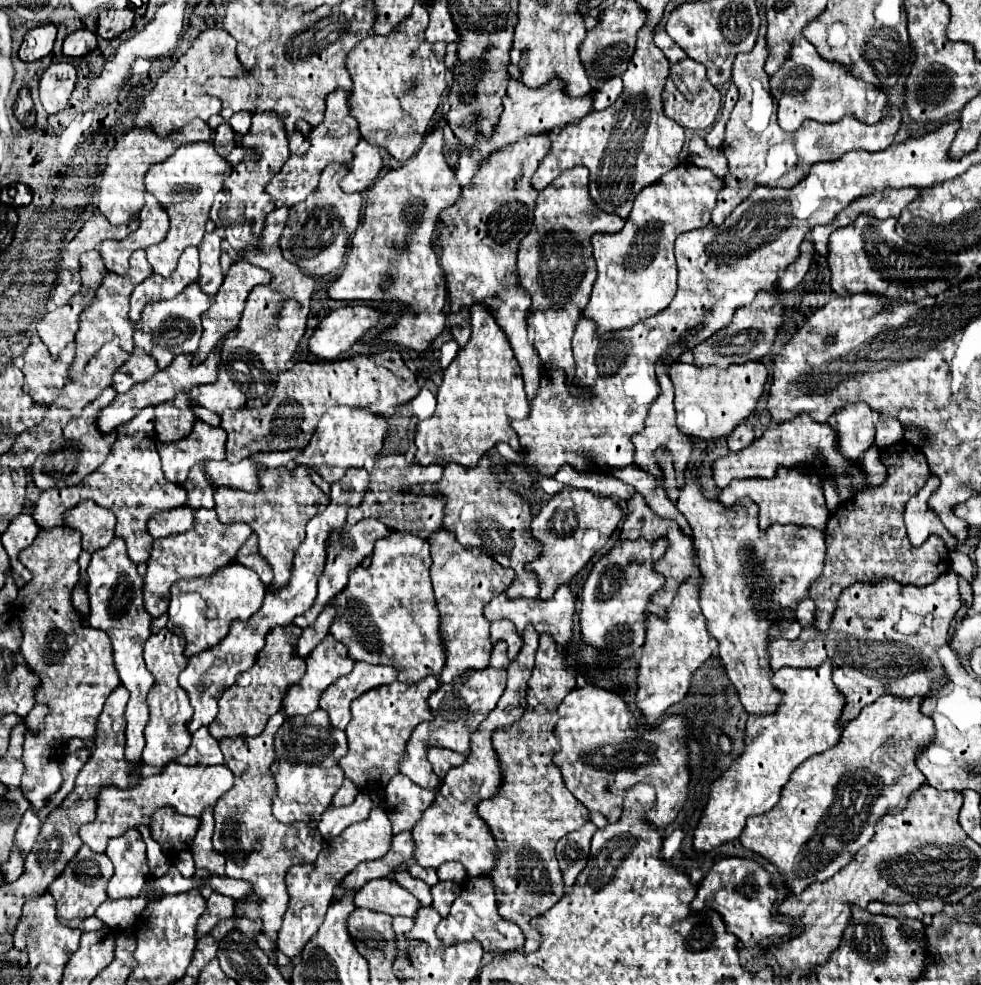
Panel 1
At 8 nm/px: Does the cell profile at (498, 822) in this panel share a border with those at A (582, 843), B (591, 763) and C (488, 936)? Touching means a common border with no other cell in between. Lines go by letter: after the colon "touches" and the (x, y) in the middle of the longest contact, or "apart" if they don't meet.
A: touches (559, 840)
B: touches (563, 777)
C: touches (505, 917)

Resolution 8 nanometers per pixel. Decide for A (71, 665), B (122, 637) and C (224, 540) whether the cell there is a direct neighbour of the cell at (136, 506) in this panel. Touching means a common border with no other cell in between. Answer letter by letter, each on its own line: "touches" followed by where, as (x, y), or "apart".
A: touches (50, 528)
B: touches (127, 549)
C: touches (150, 550)

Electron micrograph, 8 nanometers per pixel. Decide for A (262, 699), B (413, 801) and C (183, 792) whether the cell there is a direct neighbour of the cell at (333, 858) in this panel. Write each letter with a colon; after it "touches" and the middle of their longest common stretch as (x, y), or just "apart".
A: apart
B: touches (388, 819)
C: apart

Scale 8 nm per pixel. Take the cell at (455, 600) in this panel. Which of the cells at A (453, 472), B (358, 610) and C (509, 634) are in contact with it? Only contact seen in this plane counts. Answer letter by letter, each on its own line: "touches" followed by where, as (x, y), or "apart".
A: touches (485, 553)
B: touches (437, 608)
C: touches (490, 634)

